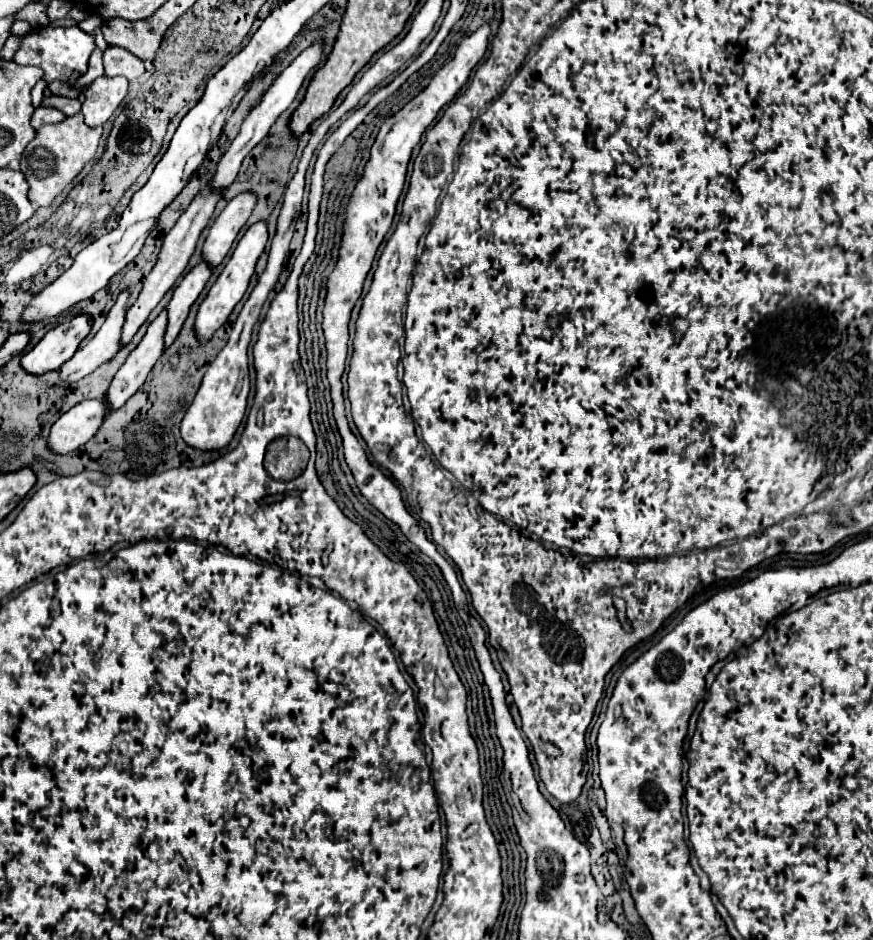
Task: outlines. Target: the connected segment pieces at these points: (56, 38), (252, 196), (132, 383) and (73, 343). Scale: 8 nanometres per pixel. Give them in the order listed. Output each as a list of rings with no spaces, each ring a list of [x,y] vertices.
[[[73,25],[73,27],[45,27],[45,29],[31,31],[21,41],[21,47],[15,53],[13,61],[19,63],[19,65],[37,65],[37,67],[41,67],[45,71],[47,81],[53,81],[53,79],[67,81],[71,71],[85,73],[87,61],[89,61],[89,57],[91,57],[95,47],[97,47],[95,37],[85,33],[77,25]]]
[[[245,191],[233,197],[227,207],[221,211],[221,215],[215,219],[215,223],[209,229],[207,241],[203,245],[203,259],[209,261],[213,267],[217,267],[225,255],[229,253],[237,233],[247,223],[251,211],[257,205],[257,193]]]
[[[167,309],[159,313],[159,317],[147,327],[141,343],[131,351],[123,367],[117,371],[111,387],[107,389],[107,399],[111,409],[119,409],[147,379],[153,365],[165,351],[163,331],[167,331]]]
[[[87,313],[75,315],[73,319],[59,323],[31,351],[21,357],[21,367],[33,375],[59,369],[75,355],[79,343],[89,335],[91,325],[93,317]]]

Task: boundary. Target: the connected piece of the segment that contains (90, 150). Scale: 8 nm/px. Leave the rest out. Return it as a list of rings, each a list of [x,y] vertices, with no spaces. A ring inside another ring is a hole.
[[[81,113],[67,117],[55,125],[43,125],[37,131],[37,137],[27,145],[21,159],[21,171],[29,183],[29,201],[35,203],[37,207],[49,207],[53,199],[95,157],[101,133],[103,133],[103,127],[89,127],[83,121]]]

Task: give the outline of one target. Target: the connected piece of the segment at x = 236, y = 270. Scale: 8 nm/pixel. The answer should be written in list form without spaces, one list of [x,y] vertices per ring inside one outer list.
[[[259,221],[255,225],[251,225],[245,235],[241,237],[241,241],[237,243],[229,263],[225,265],[225,269],[221,271],[221,275],[217,277],[215,285],[209,289],[207,297],[203,299],[203,303],[199,305],[199,313],[197,313],[197,321],[195,321],[195,331],[199,335],[199,341],[207,341],[211,337],[211,333],[215,333],[225,321],[227,317],[231,315],[233,307],[243,299],[247,287],[249,287],[249,281],[255,273],[255,263],[259,261],[259,257],[263,255],[265,251],[265,245],[269,241],[269,231],[267,231],[267,221]]]

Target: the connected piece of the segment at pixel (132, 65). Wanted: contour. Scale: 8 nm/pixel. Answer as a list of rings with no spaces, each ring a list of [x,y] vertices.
[[[109,47],[103,53],[103,65],[105,65],[105,73],[109,77],[121,75],[121,77],[127,77],[129,81],[135,81],[145,73],[143,61],[121,47]]]

